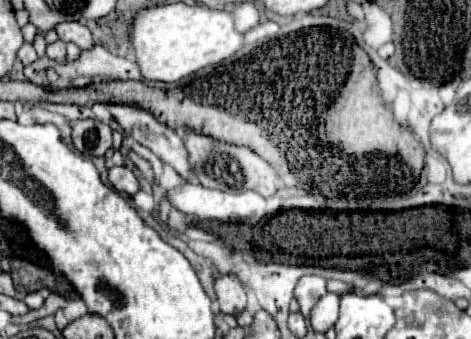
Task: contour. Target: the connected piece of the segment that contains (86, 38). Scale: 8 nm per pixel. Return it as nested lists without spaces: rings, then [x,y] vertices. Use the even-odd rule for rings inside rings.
[[[64,21],[64,23],[58,23],[56,25],[56,33],[58,37],[68,43],[76,43],[80,49],[88,49],[92,47],[92,33],[88,31],[88,27],[84,27],[82,23],[78,21]]]

